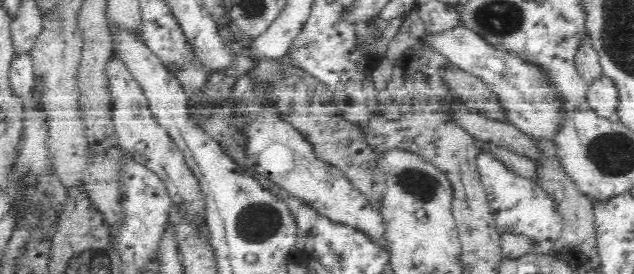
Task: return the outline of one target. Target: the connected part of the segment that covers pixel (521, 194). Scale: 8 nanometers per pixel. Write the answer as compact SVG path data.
M487 143L477 152L476 165L497 232L500 235L513 234L527 239L531 243L531 248L527 252L529 255L551 255L563 226L563 216L553 196L535 181L527 180L507 168Z

